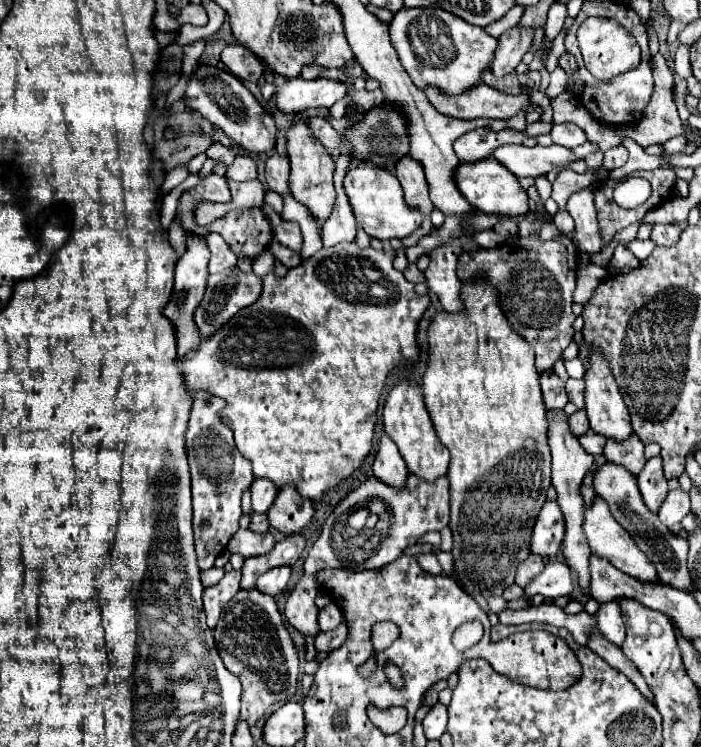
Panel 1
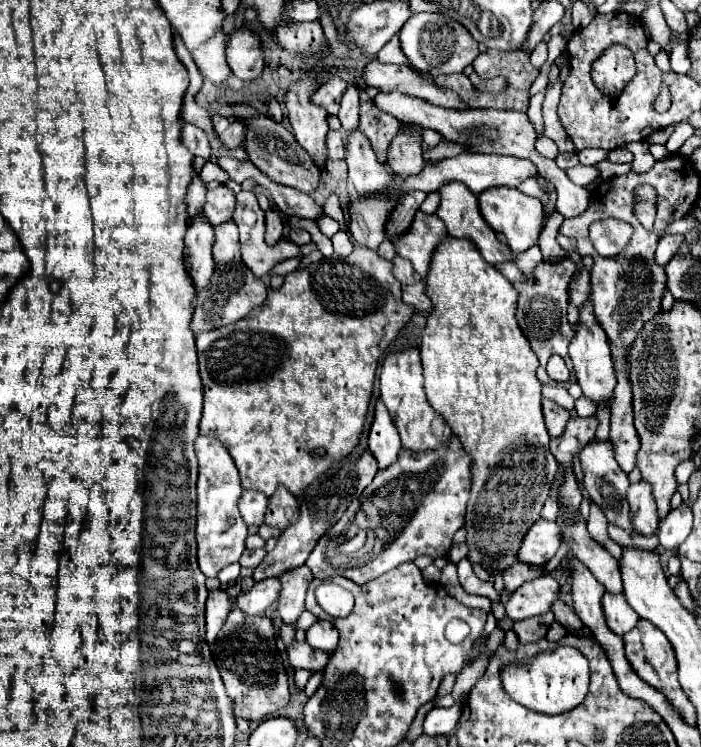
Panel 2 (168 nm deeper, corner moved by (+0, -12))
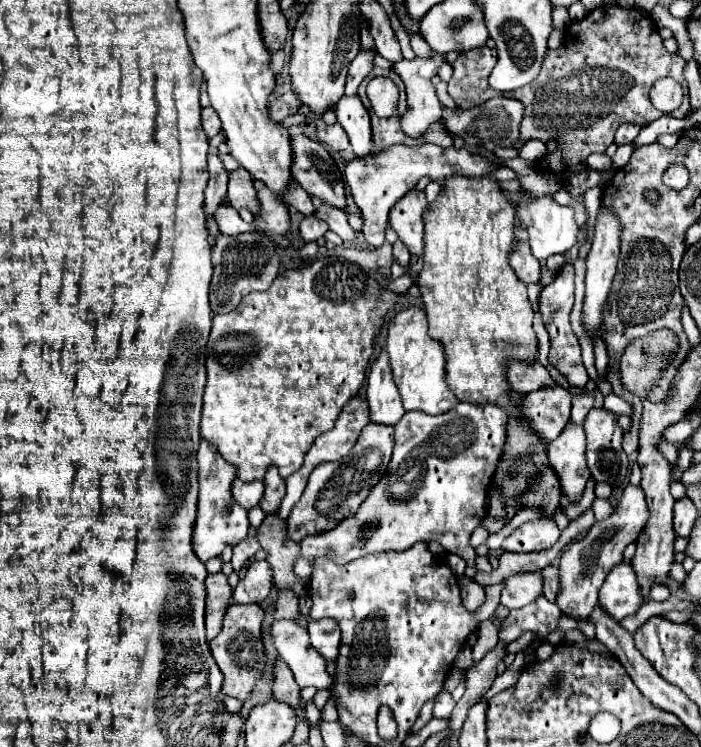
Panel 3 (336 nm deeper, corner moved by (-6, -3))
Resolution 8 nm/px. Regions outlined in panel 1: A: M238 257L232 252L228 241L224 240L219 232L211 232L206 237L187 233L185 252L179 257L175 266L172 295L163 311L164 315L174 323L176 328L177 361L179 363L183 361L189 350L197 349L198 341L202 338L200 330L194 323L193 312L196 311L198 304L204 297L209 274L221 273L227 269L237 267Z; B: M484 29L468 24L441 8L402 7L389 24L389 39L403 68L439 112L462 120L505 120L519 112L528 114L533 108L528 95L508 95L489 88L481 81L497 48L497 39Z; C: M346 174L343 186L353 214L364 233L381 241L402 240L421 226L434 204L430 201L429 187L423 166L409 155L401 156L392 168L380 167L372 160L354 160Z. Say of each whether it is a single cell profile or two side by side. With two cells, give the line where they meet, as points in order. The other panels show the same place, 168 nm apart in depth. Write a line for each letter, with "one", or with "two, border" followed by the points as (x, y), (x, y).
A: two, border (205, 237), (204, 239), (210, 253), (207, 263), (209, 273)
B: two, border (481, 81), (455, 94), (445, 93), (439, 87), (432, 84), (428, 84), (423, 89)
C: two, border (392, 168), (402, 188), (404, 199), (423, 216)

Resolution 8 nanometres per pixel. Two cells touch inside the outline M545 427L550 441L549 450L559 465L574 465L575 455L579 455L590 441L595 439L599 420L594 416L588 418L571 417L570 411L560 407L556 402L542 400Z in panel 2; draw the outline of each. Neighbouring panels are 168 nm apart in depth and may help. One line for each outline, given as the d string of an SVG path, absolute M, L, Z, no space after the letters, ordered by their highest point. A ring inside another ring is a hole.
M548 398L542 400L541 407L549 437L561 436L568 419L571 417L570 411L560 407L556 402L548 400Z
M594 416L588 418L570 417L561 436L550 437L549 450L559 465L574 465L575 455L579 455L590 441L595 439L599 420Z

